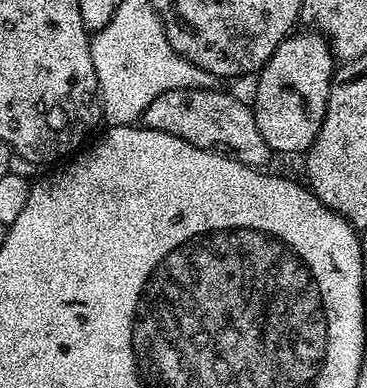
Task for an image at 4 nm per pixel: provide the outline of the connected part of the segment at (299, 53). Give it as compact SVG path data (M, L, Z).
M313 30L305 31L295 31L282 40L256 76L258 85L252 99L256 126L260 126L260 135L274 154L309 152L324 122L330 84L336 71L336 57L325 35Z

